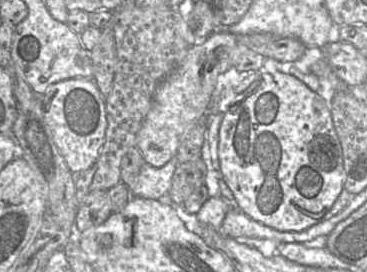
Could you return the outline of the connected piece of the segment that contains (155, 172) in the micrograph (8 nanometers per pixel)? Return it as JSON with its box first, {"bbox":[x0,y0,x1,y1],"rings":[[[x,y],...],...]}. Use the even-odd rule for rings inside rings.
{"bbox":[128,156,177,200],"rings":[[[175,156],[162,167],[153,167],[144,162],[138,176],[128,186],[131,196],[159,200],[168,194],[177,165]]]}

